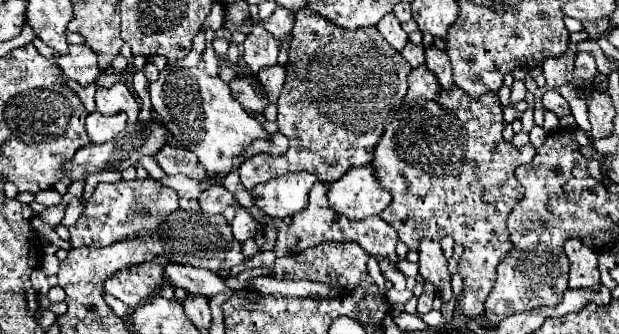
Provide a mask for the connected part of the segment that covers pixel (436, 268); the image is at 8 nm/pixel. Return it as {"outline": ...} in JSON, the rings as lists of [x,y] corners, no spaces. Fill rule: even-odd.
{"outline":[[[423,238],[419,242],[419,274],[429,280],[437,290],[441,290],[441,300],[453,298],[451,274],[447,270],[447,258],[441,252],[441,244]]]}

